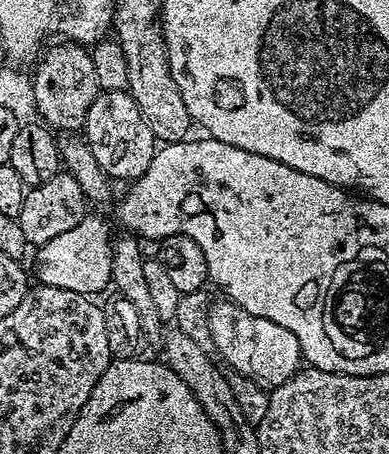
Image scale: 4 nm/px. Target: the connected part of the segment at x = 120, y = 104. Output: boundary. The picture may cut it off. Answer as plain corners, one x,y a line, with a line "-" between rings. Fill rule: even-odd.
126,89
99,92
92,107
88,107
84,136
88,147
92,147
92,155
96,155
96,163
100,163
100,167
104,167
106,174
115,182
132,183
144,175
156,152
152,131
148,131
148,123
144,123
140,107
136,107
132,95

